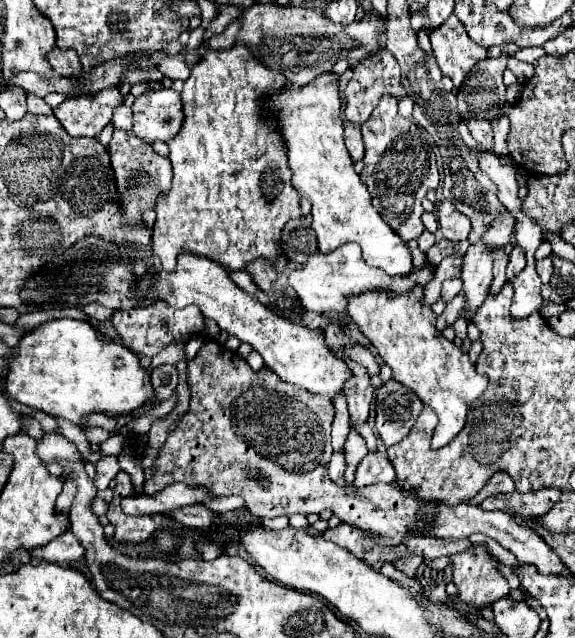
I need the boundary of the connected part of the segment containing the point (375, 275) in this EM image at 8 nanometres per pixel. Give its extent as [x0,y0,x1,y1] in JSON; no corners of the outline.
[288,242,436,312]

